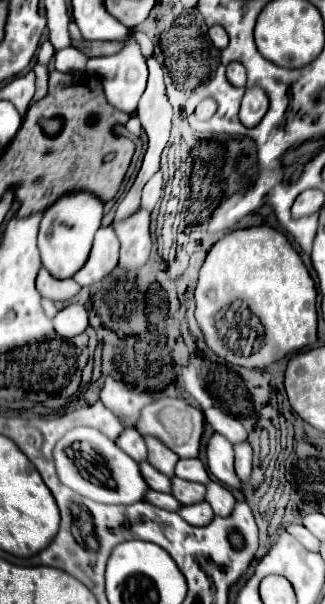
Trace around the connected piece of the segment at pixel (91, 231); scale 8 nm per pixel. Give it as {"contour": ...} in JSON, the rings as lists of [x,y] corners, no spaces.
{"contour":[[[91,192],[67,194],[43,212],[39,228],[39,252],[43,266],[49,270],[53,278],[57,280],[73,278],[75,272],[81,270],[81,266],[89,258],[93,236],[101,226],[101,218],[103,218],[103,202],[95,198]]]}

